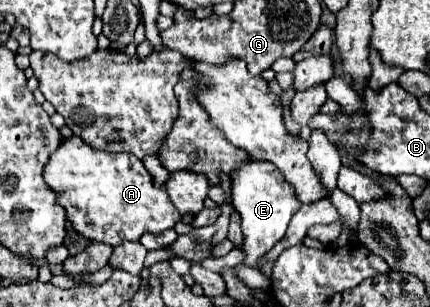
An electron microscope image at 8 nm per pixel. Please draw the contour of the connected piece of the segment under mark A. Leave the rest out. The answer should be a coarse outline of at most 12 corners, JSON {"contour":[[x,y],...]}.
{"contour":[[59,144],[47,186],[73,230],[119,246],[183,216],[143,162]]}

